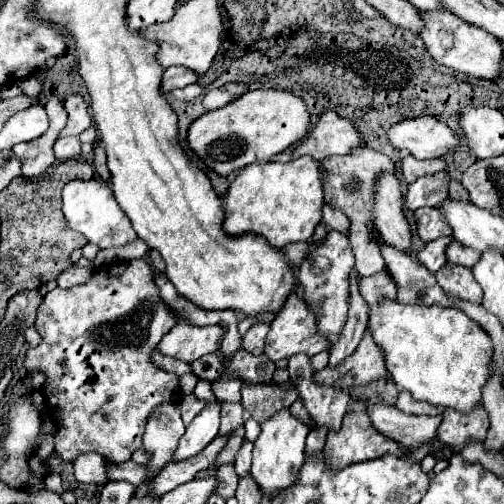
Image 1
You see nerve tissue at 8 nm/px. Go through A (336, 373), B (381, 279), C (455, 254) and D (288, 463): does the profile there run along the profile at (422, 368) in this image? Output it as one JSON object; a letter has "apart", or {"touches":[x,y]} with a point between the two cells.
{"A":{"touches":[381,348]},"B":{"touches":[386,299]},"C":"apart","D":"apart"}

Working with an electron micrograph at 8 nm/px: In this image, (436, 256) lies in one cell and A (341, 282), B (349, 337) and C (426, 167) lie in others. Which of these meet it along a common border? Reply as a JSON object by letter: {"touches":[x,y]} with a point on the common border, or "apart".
{"A":"apart","B":"apart","C":"apart"}

